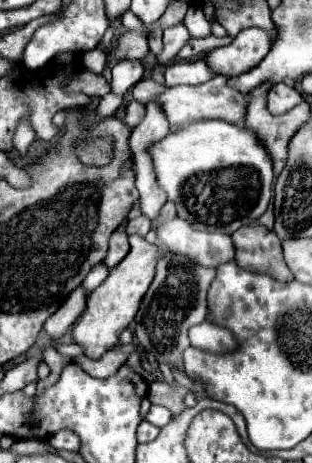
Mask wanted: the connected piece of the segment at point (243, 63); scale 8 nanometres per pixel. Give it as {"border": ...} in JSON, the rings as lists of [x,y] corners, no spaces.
{"border":[[[258,27],[242,31],[230,45],[218,47],[206,55],[206,63],[214,75],[236,79],[238,75],[254,69],[270,51],[272,35]]]}

